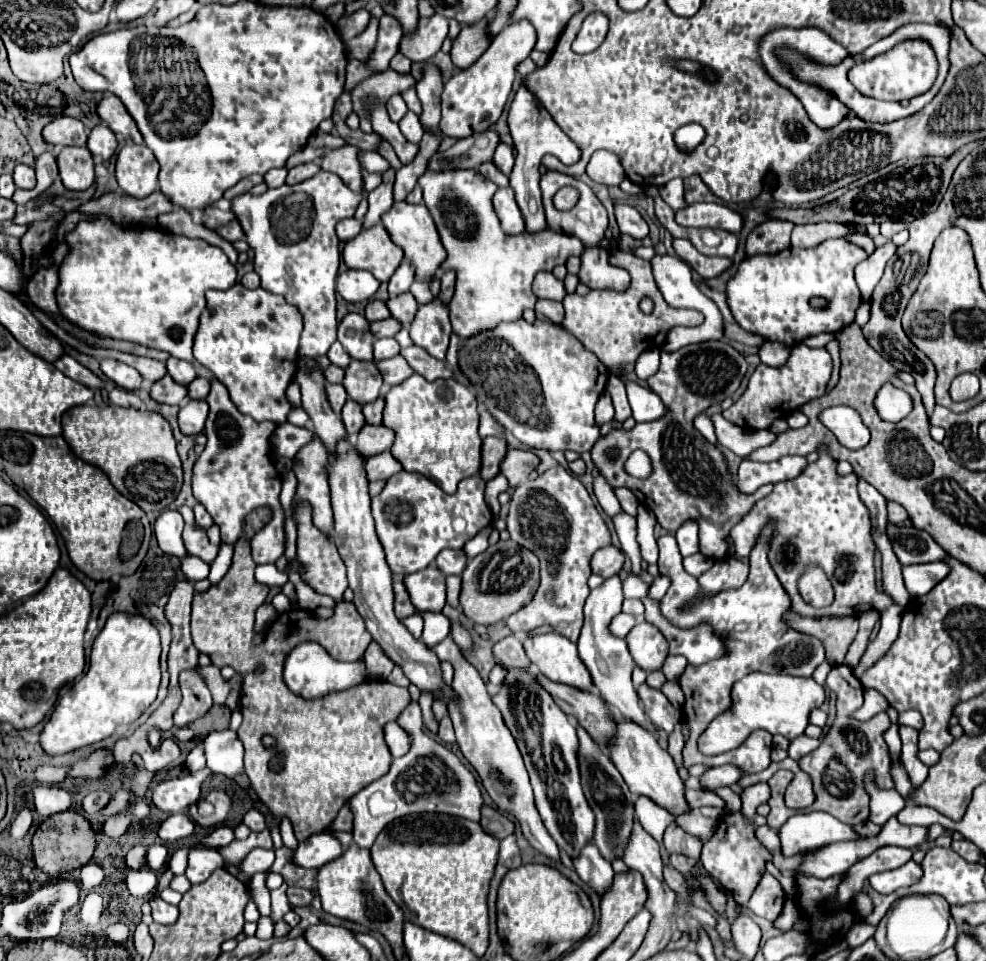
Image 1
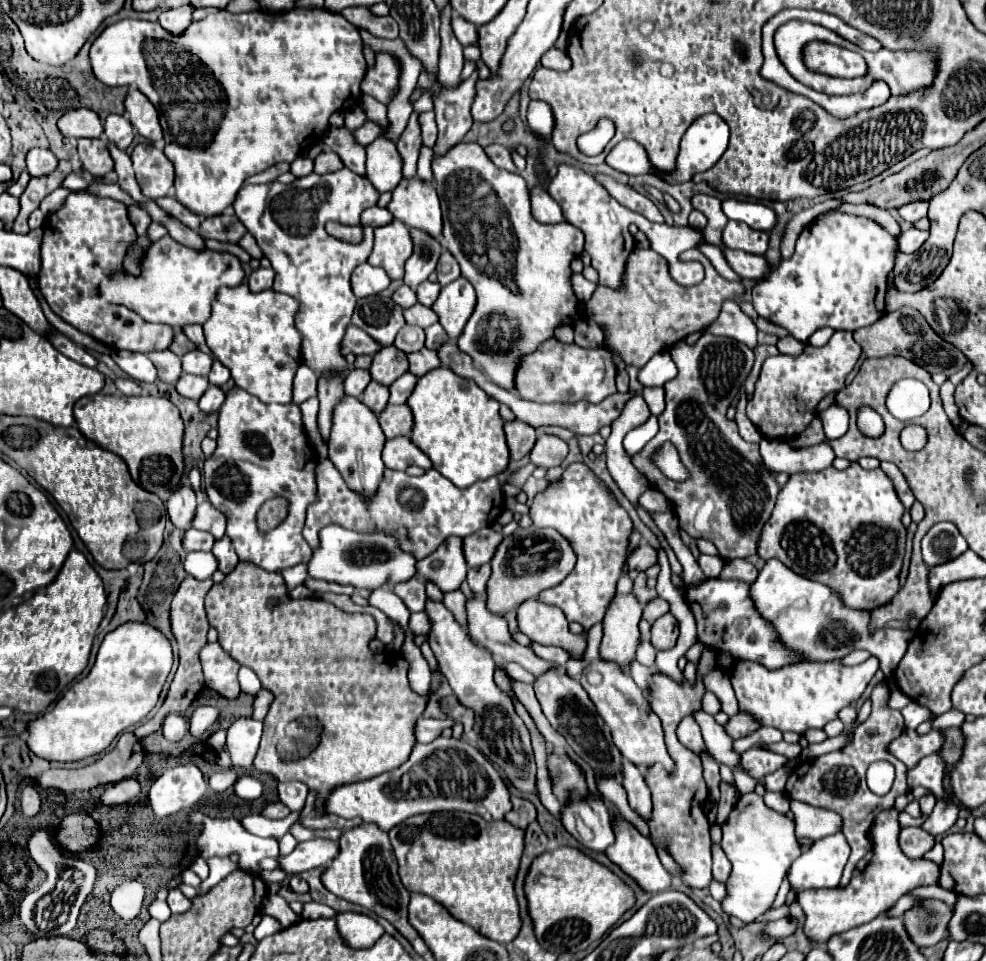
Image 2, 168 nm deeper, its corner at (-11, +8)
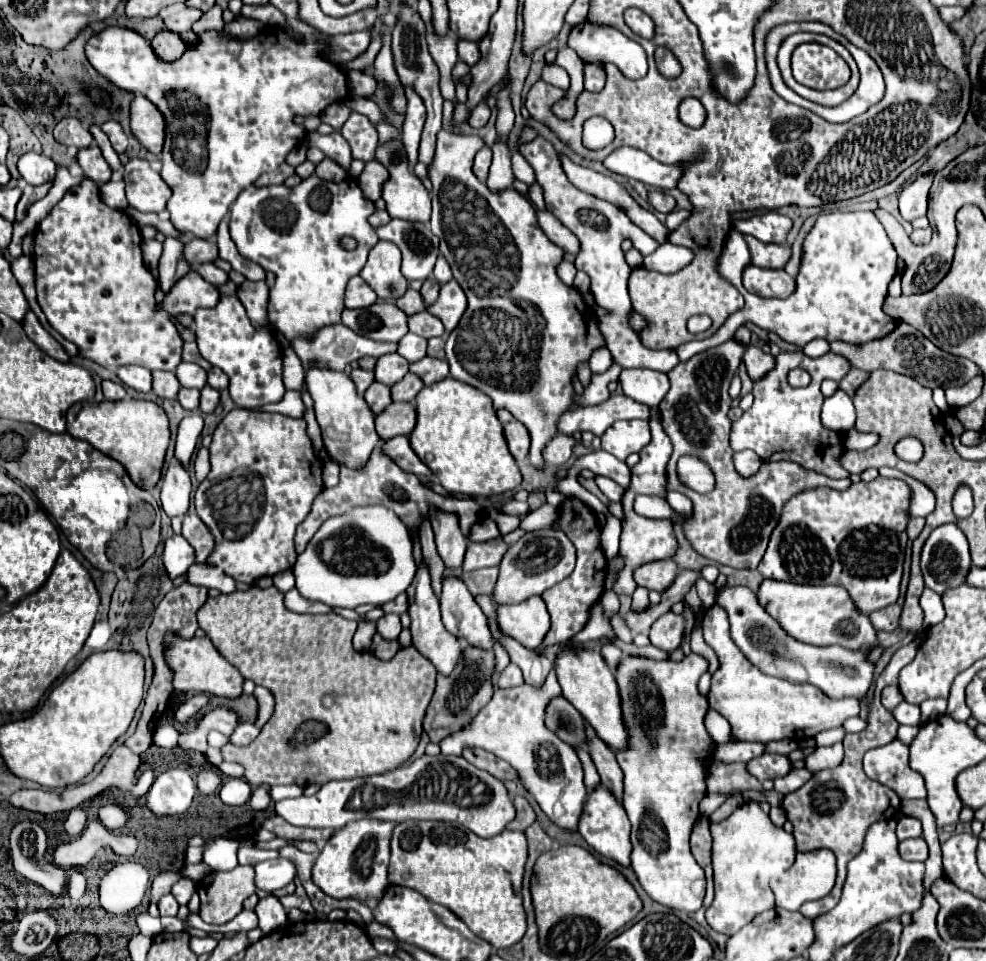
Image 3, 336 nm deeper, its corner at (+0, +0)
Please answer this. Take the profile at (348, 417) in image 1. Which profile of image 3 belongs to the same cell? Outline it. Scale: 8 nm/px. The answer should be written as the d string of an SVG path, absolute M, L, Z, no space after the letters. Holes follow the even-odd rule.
M373 382L373 386L369 386L369 390L365 392L365 400L369 402L369 406L375 414L383 412L393 402L391 400L391 386L385 386L381 382Z

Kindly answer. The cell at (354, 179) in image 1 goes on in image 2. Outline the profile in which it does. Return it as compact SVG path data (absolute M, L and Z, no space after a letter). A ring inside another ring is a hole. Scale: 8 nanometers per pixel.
M330 126L322 140L324 140L326 148L334 150L334 152L340 156L340 160L344 162L344 166L346 166L346 168L350 168L352 172L356 172L356 174L364 176L366 150L364 150L364 146L360 146L360 144L352 138L350 130Z

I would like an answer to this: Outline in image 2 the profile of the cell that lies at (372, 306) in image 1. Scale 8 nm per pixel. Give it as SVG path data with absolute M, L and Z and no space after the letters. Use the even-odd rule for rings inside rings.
M404 284L404 286L400 286L400 288L392 294L392 300L394 300L398 306L402 306L402 308L410 308L410 306L416 304L416 292Z

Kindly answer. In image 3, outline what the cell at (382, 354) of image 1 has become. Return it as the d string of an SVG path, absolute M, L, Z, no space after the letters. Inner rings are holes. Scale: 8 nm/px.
M407 334L405 338L401 338L397 354L407 358L409 362L417 362L425 358L427 356L427 338L421 338L417 334Z

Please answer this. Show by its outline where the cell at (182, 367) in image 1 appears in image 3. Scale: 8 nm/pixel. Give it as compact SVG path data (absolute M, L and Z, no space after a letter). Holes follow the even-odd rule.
M181 362L181 366L177 368L177 378L185 388L201 390L207 384L207 372L199 364L191 364L191 362Z

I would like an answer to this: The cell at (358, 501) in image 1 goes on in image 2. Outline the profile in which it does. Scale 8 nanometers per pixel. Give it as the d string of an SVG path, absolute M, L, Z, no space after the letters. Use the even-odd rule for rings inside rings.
M344 396L344 400L334 410L332 422L334 424L332 424L332 434L328 442L328 458L342 474L346 486L352 492L356 492L364 502L368 502L368 498L372 498L372 494L378 492L378 486L386 470L382 462L382 446L386 438L380 430L378 416L372 414L372 410L368 410L368 406L364 406L358 398Z

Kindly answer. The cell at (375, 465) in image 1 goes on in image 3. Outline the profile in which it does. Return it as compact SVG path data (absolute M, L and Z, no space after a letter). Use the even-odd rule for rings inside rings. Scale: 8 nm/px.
M395 436L391 440L385 442L383 446L385 454L389 454L393 458L393 462L397 462L397 466L401 466L403 470L417 474L417 476L431 476L431 470L419 460L419 456L413 452L409 438L407 436Z

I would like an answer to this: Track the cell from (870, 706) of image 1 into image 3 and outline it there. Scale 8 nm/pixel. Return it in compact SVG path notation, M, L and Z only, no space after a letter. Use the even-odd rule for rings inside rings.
M901 702L895 710L893 716L897 718L899 724L909 724L909 726L919 726L921 722L921 710L919 706L913 706L909 702Z

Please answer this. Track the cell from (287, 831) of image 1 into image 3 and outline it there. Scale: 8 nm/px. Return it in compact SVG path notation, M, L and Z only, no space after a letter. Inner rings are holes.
M273 786L271 788L271 798L275 802L279 802L283 798L295 798L295 796L301 796L301 794L303 794L301 786Z

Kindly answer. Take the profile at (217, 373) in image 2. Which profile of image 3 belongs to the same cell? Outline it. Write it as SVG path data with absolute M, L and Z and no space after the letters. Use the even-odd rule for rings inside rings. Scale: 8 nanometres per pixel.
M211 368L209 372L209 386L213 386L215 390L225 390L229 386L229 378L223 370L219 368Z

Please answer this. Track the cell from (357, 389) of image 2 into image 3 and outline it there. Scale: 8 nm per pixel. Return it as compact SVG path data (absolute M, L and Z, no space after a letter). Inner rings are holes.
M363 368L353 370L353 372L351 372L351 378L353 378L359 394L365 394L365 390L375 382L375 374L369 372L369 370L363 370Z

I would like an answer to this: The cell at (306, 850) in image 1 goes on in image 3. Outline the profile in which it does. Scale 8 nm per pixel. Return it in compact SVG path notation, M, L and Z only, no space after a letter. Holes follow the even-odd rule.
M277 858L277 860L267 860L255 866L255 886L257 890L265 890L265 892L273 892L277 888L287 886L295 876L295 864L285 860L285 858Z

